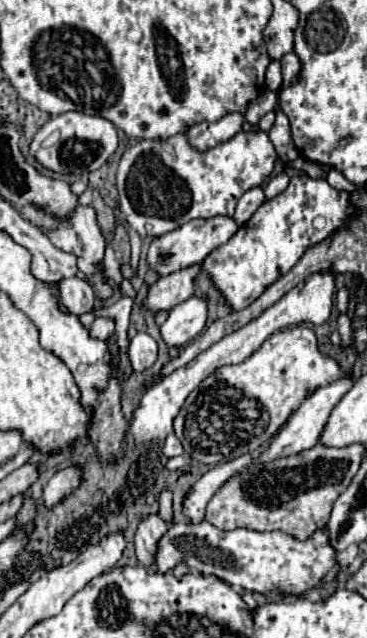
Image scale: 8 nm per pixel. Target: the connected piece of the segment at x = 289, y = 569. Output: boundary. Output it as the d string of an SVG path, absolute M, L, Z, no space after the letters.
M202 521L198 525L192 523L174 523L168 527L166 535L158 541L158 555L154 555L154 571L156 573L168 573L174 565L180 561L192 565L202 575L216 575L224 583L230 583L232 587L244 587L246 591L260 593L260 595L300 595L306 589L316 587L326 579L330 569L336 565L336 551L328 545L326 529L316 531L308 541L296 541L294 537L282 533L282 531L250 531L250 529L234 529L234 531L222 531L210 525L208 521Z

